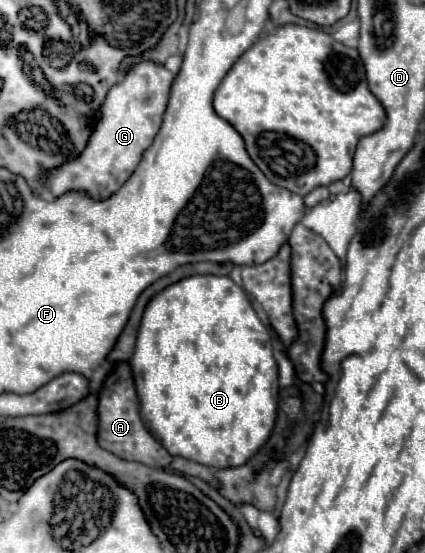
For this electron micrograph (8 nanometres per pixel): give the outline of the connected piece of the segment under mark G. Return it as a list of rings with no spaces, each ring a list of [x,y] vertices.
[[[145,62],[137,64],[123,82],[115,84],[99,110],[99,122],[95,122],[87,150],[75,162],[67,162],[67,166],[51,170],[49,190],[53,196],[59,198],[67,192],[85,192],[93,200],[107,200],[113,196],[135,172],[143,152],[151,146],[159,132],[173,80],[175,76],[165,66]]]

